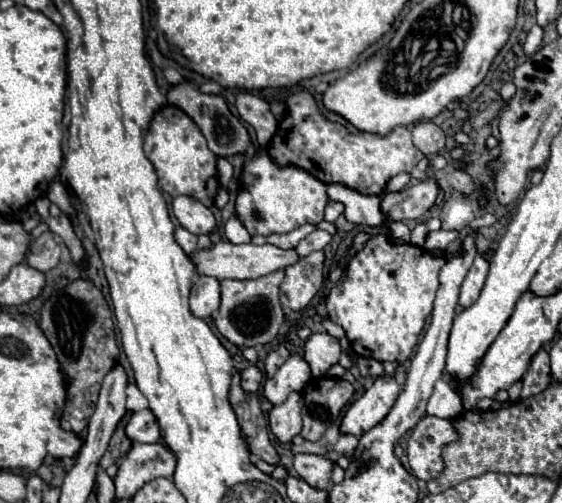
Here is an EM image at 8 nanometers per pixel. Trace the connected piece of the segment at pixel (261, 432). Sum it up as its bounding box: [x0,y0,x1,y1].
[230,371,278,465]

